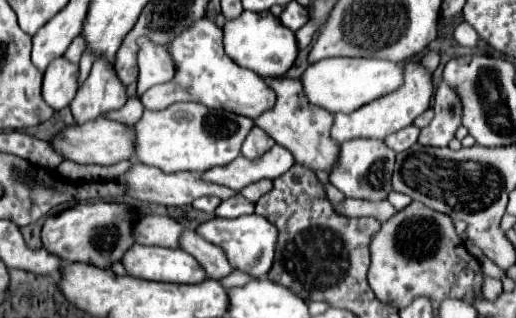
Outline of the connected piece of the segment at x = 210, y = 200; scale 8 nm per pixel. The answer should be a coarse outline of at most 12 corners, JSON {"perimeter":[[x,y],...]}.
{"perimeter":[[199,197],[193,207],[205,213],[213,213],[221,199]]}

